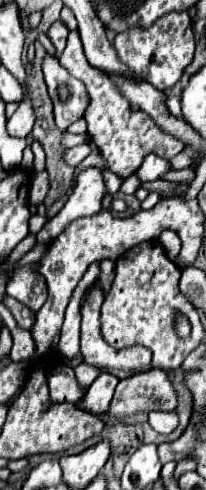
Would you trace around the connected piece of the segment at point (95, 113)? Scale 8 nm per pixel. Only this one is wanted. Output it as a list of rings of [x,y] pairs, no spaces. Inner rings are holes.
[[[69,32],[67,38],[67,46],[59,56],[61,66],[75,78],[79,78],[89,94],[89,106],[85,110],[85,120],[89,126],[89,134],[93,136],[93,142],[97,144],[97,148],[101,150],[101,156],[105,156],[107,168],[111,172],[115,172],[121,178],[127,178],[129,174],[133,174],[139,166],[145,154],[155,152],[157,156],[171,160],[175,154],[179,154],[183,150],[183,142],[173,138],[171,134],[165,134],[157,128],[157,124],[153,124],[153,120],[149,116],[145,116],[145,112],[141,110],[131,110],[129,102],[121,96],[121,92],[115,88],[115,84],[97,68],[93,68],[85,54],[83,54],[83,46],[79,40],[79,32]]]

